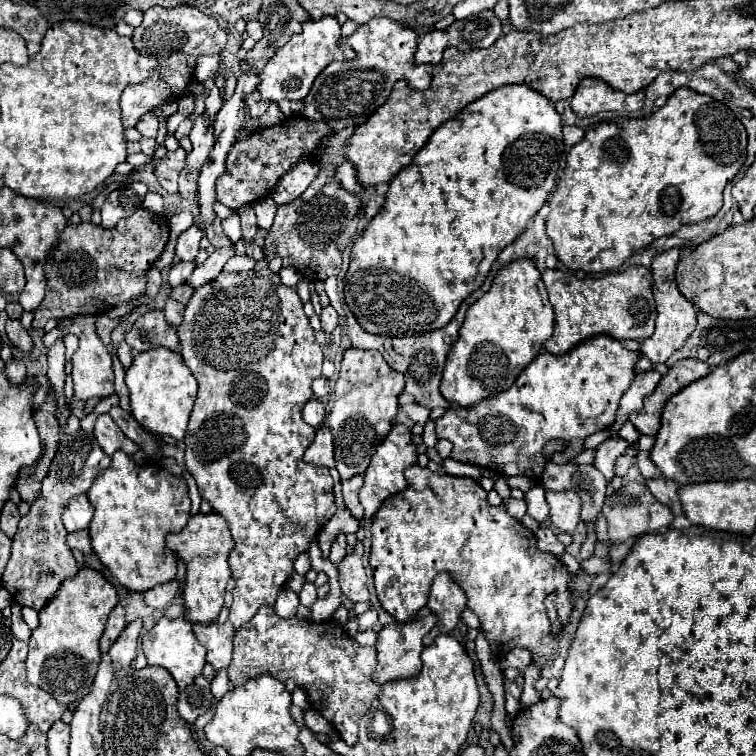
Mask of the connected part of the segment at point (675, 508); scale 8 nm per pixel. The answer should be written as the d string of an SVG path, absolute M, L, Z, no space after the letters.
M659 477L659 479L647 479L647 489L661 501L665 503L673 515L683 515L681 511L681 505L679 505L679 497L677 497L677 489L679 485L675 481L669 481L665 477Z

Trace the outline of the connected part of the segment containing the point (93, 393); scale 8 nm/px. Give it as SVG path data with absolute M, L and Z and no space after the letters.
M83 315L83 317L75 317L73 325L67 329L69 333L77 335L79 339L79 349L75 351L71 363L73 363L73 387L75 387L75 399L91 399L91 397L107 397L113 393L113 359L107 351L107 347L103 345L103 341L99 339L99 335L95 333L95 315Z

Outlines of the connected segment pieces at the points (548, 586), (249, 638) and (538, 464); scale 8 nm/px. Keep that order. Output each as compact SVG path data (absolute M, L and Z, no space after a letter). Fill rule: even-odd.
M411 465L405 469L407 489L403 493L391 495L385 499L379 511L371 519L371 569L375 577L375 589L381 607L391 613L397 621L409 621L415 613L427 603L433 577L441 571L453 575L453 579L463 585L467 593L467 607L479 617L481 629L489 641L491 653L495 659L505 657L511 649L527 649L533 655L533 665L547 667L559 655L559 643L569 625L573 613L571 605L571 579L573 575L567 567L557 561L555 555L543 553L537 549L535 535L515 517L507 513L505 505L493 507L487 503L487 491L469 477L453 477L445 473L433 473L427 467ZM557 591L557 609L559 609L559 633L553 635L553 625L545 613L545 597Z
M263 605L247 627L235 631L233 661L227 671L235 687L255 679L261 673L269 673L281 681L293 679L307 691L311 707L335 725L341 739L347 745L355 745L359 721L369 711L381 689L381 685L373 681L375 663L375 647L361 647L357 641L351 641L341 625L317 625L297 617L281 619L275 615L273 607ZM335 697L337 701L329 701Z
M607 335L591 337L579 343L567 355L551 355L547 351L539 353L533 363L519 373L517 381L499 395L481 399L479 405L467 407L451 407L445 411L441 419L437 419L437 437L447 439L453 443L451 457L465 463L475 463L485 469L491 469L499 475L525 475L533 481L539 481L543 467L547 461L553 463L567 463L575 455L583 451L585 437L603 431L615 423L617 407L621 395L629 389L635 379L635 363L639 361L639 351L629 351L619 339L611 339ZM559 439L565 443L565 449L553 453L551 459L543 455L543 447L547 441Z

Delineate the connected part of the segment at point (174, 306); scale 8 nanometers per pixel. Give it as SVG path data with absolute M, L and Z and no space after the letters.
M171 297L167 299L167 305L165 305L165 309L163 309L163 313L165 313L165 317L167 317L167 323L169 323L171 327L179 327L179 323L181 323L181 319L183 319L183 311L185 311L185 307L183 307L181 303L173 301Z

